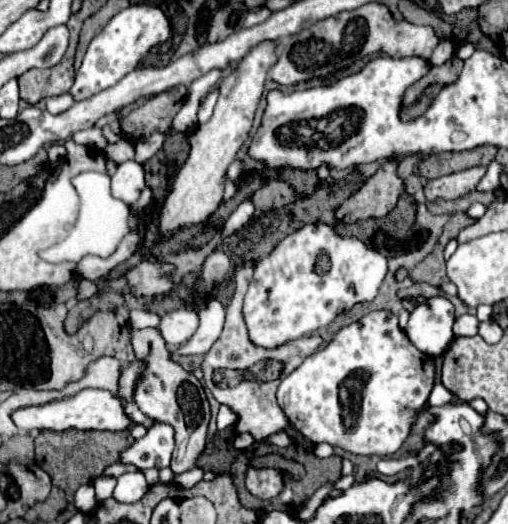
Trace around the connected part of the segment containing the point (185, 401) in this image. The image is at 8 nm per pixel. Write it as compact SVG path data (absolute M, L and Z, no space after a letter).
M132 329L130 339L132 339L136 359L140 363L144 363L144 371L134 387L134 395L132 395L134 403L150 419L166 423L166 425L174 427L174 431L176 431L176 449L174 449L172 465L159 472L160 482L170 483L174 475L194 469L196 459L206 448L206 433L208 433L208 423L210 423L210 403L206 399L202 383L190 371L186 371L184 367L180 367L176 361L170 359L170 355L166 353L166 343L160 337L158 329L142 329L142 331Z

